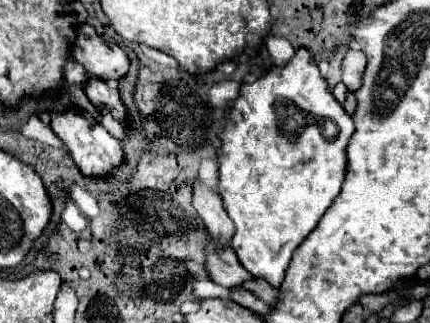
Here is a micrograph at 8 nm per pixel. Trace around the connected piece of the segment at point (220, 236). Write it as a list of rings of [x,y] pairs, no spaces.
[[[199,181],[195,183],[195,189],[193,189],[193,207],[205,221],[207,231],[213,239],[213,245],[227,247],[231,243],[231,235],[235,233],[235,225],[231,223],[227,211],[223,209],[221,199]]]

